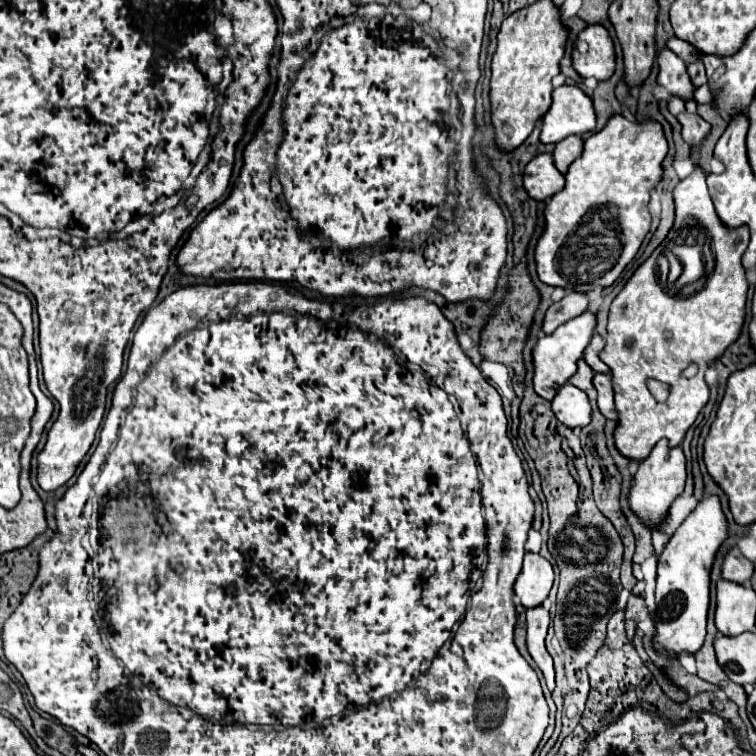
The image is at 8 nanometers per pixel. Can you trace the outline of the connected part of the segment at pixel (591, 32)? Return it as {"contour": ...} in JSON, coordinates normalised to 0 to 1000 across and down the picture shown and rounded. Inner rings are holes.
{"contour":[[[794,32],[775,34],[765,53],[772,53],[778,58],[778,69],[757,69],[757,87],[770,103],[788,103],[788,106],[804,106],[812,98],[812,58],[804,48],[804,40]]]}

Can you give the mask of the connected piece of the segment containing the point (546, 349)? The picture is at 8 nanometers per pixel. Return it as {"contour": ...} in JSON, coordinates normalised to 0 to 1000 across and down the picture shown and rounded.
{"contour":[[[772,413],[770,418],[743,429],[735,439],[730,442],[720,442],[712,447],[706,463],[704,463],[704,479],[706,479],[706,519],[720,526],[728,529],[728,516],[743,511],[759,492],[762,492],[762,476],[770,474],[770,466],[775,460],[775,455],[783,447],[783,439],[788,434],[788,418],[783,413]]]}

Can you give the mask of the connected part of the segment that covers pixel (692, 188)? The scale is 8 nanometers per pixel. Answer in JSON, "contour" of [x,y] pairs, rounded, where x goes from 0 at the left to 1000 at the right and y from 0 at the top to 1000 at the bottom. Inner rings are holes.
{"contour":[[[921,222],[910,235],[899,238],[897,246],[892,249],[892,262],[894,262],[894,296],[886,304],[884,315],[862,333],[862,339],[844,352],[839,365],[828,373],[823,386],[812,394],[807,405],[807,418],[804,418],[804,447],[802,458],[794,466],[794,476],[807,487],[810,492],[810,508],[812,508],[812,529],[815,529],[815,542],[817,542],[817,561],[812,569],[812,587],[817,598],[831,606],[849,611],[862,593],[868,590],[870,582],[884,579],[884,587],[892,593],[905,582],[905,574],[910,566],[918,561],[923,553],[926,542],[934,537],[939,526],[939,516],[931,505],[931,489],[950,474],[955,466],[976,447],[981,429],[984,429],[984,402],[987,402],[987,386],[989,386],[989,373],[987,373],[987,360],[984,352],[979,349],[979,341],[989,325],[989,302],[974,302],[963,304],[947,286],[944,270],[937,257],[934,246],[934,230]],[[905,317],[926,317],[929,323],[929,339],[937,339],[937,352],[931,354],[931,365],[926,370],[913,373],[913,386],[902,386],[902,376],[894,376],[897,384],[889,384],[889,354],[876,336],[889,333],[889,323],[905,323]],[[921,481],[923,492],[915,500],[907,500],[902,492],[913,484]],[[854,503],[873,503],[886,511],[886,521],[881,532],[870,532],[857,511]]]}

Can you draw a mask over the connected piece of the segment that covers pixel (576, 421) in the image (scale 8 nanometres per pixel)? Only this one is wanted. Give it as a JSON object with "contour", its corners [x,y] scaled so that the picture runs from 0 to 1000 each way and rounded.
{"contour":[[[746,508],[730,529],[733,550],[751,566],[778,563],[780,561],[780,532],[775,519],[757,508]]]}

